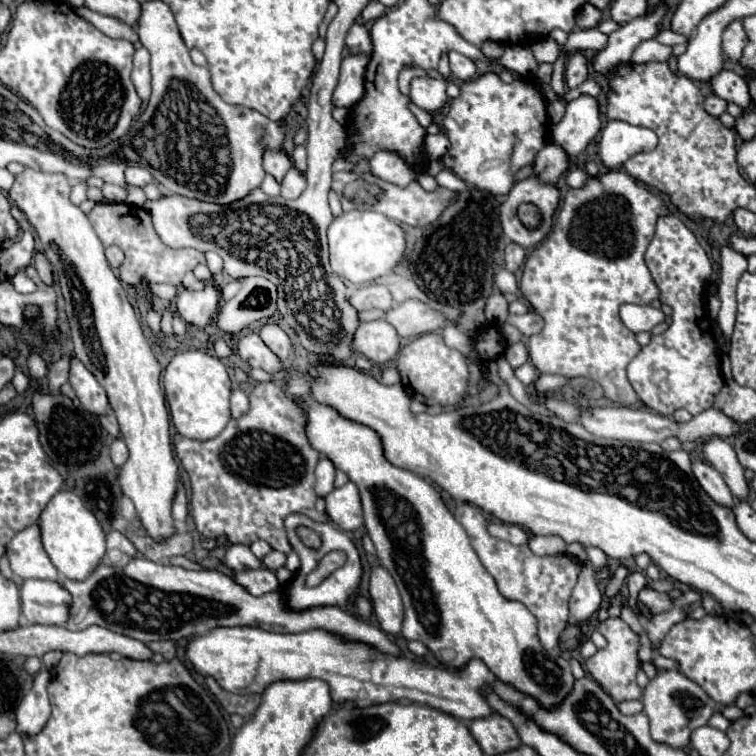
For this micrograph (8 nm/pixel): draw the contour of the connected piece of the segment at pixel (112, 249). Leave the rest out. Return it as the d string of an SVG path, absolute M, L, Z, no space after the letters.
M108 246L106 248L106 260L108 260L108 264L112 268L118 268L122 264L122 260L124 260L124 252L118 246Z

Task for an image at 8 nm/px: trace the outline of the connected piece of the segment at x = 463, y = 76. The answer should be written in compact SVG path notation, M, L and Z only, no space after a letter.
M450 52L450 70L458 80L470 80L476 76L476 62L458 54L458 52Z

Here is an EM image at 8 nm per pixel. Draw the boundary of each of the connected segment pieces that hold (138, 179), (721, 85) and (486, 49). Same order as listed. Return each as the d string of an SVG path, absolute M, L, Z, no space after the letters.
M130 166L130 168L126 168L126 182L128 184L132 184L132 186L146 186L146 184L150 184L154 178L152 178L152 174L146 170L146 168L142 168L142 166Z
M722 70L714 80L710 80L710 86L712 86L714 94L718 94L720 98L724 98L728 102L734 102L742 108L748 108L752 104L746 80L732 70Z
M486 42L482 46L482 54L488 56L488 58L492 58L492 60L498 60L502 56L502 52L504 52L504 46L500 46L498 42Z

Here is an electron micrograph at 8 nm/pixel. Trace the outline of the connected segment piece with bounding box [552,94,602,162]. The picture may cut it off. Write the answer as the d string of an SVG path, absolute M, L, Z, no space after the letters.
M582 94L576 100L568 102L564 118L552 126L552 138L566 150L566 154L574 162L576 154L580 154L588 146L588 142L600 132L600 128L602 120L598 100L594 96Z

